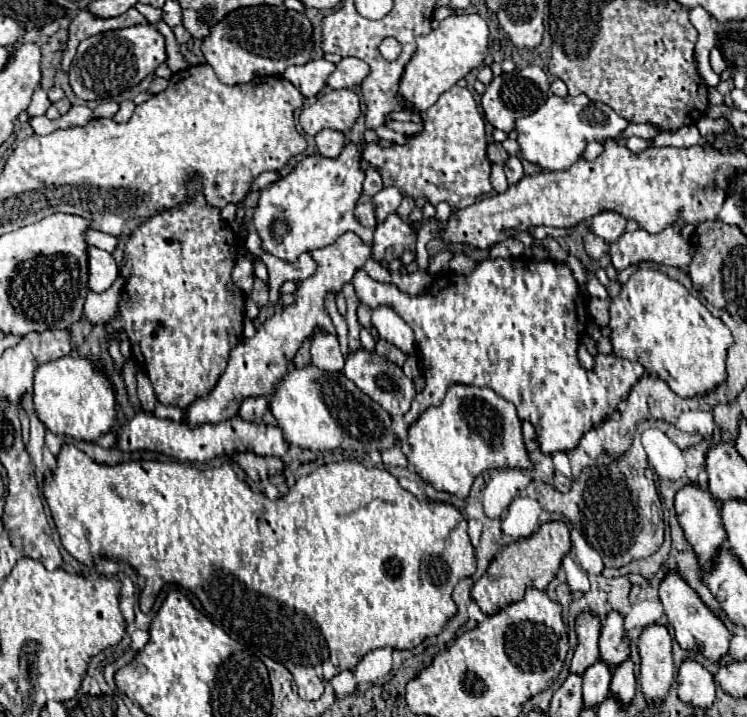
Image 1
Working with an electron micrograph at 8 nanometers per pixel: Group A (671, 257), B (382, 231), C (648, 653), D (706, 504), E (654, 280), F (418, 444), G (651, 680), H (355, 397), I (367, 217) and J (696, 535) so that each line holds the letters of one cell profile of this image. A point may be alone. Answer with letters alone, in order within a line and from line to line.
A
B
C G
D J
E
F
H
I

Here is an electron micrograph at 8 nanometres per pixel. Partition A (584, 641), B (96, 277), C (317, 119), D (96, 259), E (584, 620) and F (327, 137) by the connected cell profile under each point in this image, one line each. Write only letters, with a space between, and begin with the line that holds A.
A E
B D
C
F

